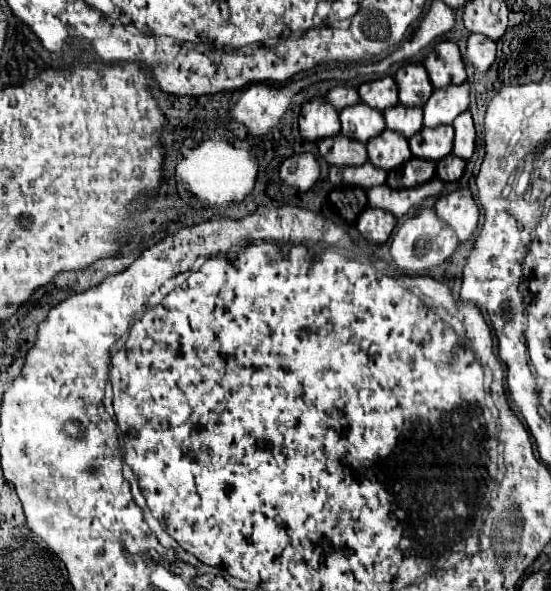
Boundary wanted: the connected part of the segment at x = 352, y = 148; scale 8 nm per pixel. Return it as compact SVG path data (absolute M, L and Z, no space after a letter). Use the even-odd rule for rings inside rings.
M342 135L320 141L318 149L320 149L320 157L328 165L336 165L336 167L358 167L368 161L366 145L356 143L354 139L344 139Z

